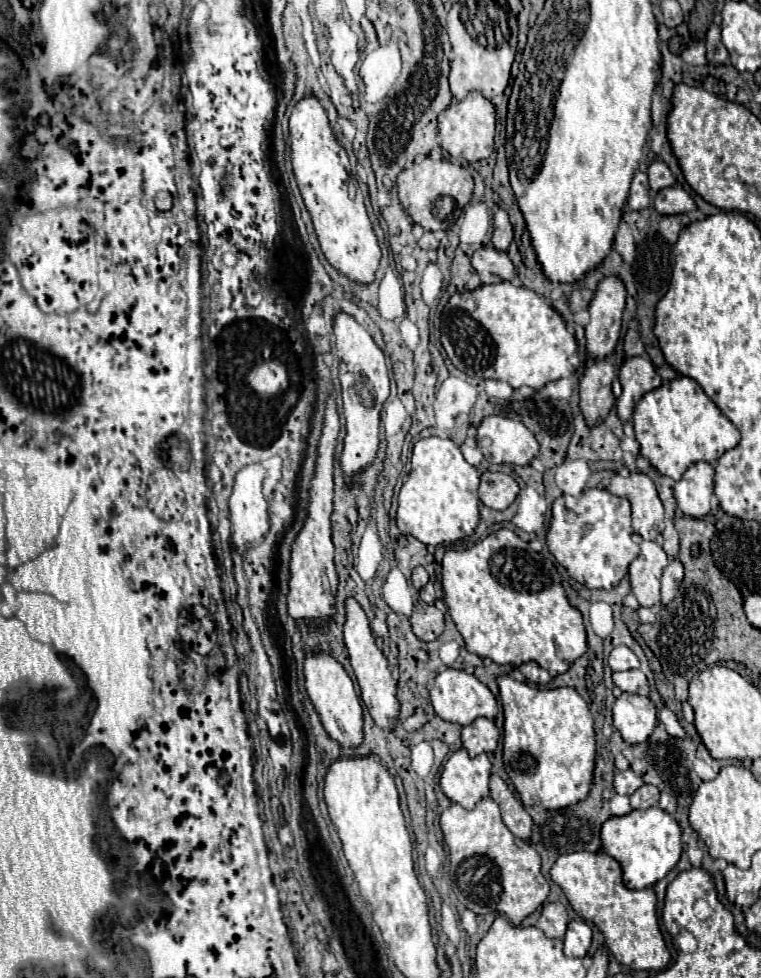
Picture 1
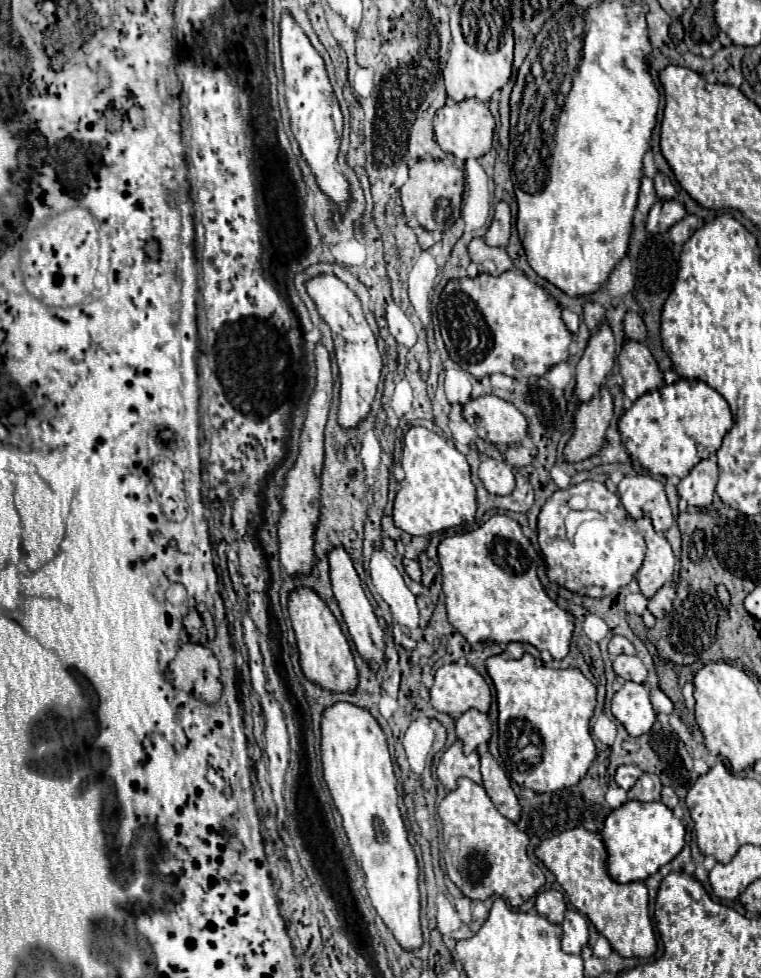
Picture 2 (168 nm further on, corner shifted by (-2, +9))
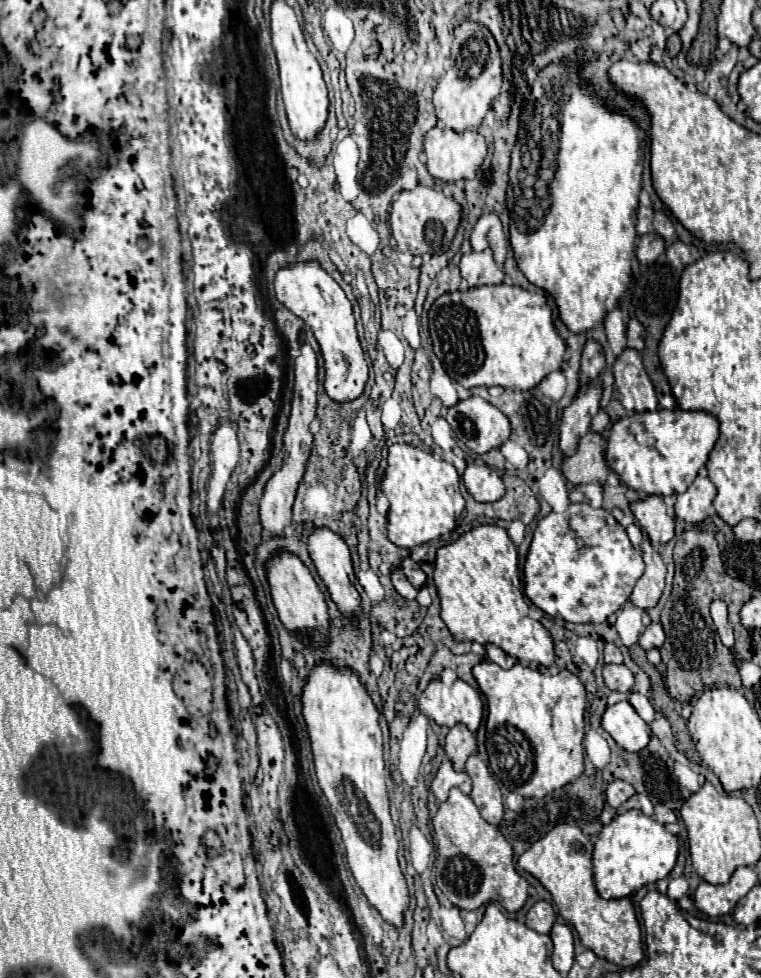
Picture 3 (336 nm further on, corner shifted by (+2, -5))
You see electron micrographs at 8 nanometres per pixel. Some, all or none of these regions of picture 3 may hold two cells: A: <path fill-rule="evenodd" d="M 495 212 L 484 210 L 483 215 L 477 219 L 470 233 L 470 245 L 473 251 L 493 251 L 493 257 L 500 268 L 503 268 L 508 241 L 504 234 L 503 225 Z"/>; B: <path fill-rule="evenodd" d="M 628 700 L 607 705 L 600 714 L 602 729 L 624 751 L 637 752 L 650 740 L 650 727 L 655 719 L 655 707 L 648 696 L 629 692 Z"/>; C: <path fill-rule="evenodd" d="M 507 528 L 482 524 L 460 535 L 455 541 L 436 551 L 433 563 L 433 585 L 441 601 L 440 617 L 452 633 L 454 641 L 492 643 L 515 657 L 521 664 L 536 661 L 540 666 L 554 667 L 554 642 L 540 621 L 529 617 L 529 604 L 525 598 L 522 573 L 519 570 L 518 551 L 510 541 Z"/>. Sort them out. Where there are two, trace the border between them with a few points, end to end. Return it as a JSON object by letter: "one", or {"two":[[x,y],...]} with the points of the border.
{"A":"one","B":{"two":[[626,700],[636,712],[648,723]]},"C":"one"}

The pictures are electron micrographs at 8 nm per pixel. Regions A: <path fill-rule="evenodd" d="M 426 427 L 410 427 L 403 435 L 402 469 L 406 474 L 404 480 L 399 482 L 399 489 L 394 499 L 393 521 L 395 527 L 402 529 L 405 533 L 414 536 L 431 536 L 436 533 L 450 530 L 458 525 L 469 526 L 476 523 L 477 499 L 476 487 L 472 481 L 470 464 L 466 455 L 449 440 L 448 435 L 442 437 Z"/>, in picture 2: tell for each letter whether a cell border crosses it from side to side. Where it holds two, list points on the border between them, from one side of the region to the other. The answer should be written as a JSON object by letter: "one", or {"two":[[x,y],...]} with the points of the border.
{"A":"one"}

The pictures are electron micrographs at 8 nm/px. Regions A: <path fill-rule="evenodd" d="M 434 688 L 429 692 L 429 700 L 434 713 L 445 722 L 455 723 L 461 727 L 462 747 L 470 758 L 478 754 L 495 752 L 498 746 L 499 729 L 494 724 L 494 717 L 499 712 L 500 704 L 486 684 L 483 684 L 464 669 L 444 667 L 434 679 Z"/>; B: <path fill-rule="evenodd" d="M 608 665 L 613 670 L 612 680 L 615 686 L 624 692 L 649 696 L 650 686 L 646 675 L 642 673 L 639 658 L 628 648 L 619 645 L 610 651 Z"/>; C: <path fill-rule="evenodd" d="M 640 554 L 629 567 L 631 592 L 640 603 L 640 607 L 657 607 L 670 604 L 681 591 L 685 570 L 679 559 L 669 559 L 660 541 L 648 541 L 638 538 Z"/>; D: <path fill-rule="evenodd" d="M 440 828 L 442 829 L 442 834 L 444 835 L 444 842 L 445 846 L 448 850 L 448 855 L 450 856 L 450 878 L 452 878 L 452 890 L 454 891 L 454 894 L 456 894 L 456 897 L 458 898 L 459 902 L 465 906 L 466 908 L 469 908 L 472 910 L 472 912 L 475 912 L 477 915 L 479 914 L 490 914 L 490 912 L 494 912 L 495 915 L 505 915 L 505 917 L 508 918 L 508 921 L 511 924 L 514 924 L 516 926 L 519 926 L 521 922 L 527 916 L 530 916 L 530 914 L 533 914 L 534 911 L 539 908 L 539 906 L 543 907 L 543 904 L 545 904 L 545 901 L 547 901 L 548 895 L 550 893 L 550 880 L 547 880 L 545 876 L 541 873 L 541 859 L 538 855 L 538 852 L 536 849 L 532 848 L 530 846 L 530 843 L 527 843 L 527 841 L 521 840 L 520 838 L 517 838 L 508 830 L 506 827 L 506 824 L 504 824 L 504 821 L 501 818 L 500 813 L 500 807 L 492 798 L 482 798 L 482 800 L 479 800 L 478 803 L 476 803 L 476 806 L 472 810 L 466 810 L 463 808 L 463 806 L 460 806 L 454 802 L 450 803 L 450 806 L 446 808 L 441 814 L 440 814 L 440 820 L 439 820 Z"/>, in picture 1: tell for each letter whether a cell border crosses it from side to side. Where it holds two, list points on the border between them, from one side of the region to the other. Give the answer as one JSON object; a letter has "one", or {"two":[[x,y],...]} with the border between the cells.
{"A":{"two":[[492,720],[482,716],[476,717],[470,723],[461,727]]},"B":{"two":[[640,669],[623,669],[613,672]]},"C":{"two":[[669,559],[660,577],[661,605]]},"D":"one"}

